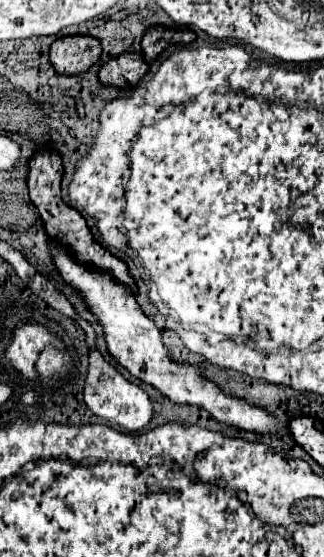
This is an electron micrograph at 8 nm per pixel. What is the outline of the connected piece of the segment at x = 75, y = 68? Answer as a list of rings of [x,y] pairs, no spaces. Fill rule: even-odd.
[[[88,35],[62,37],[52,43],[50,61],[62,75],[78,75],[88,71],[102,55],[100,41]]]

